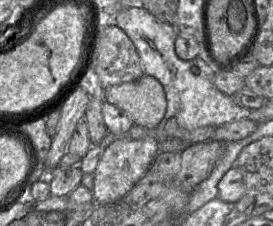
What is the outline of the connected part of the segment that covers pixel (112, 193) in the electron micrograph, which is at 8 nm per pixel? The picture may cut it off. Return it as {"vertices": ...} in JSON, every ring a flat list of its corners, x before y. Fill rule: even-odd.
{"vertices":[[156,138,114,139,101,153,93,176,93,199,97,205,114,203,123,198,143,177,159,153]]}

